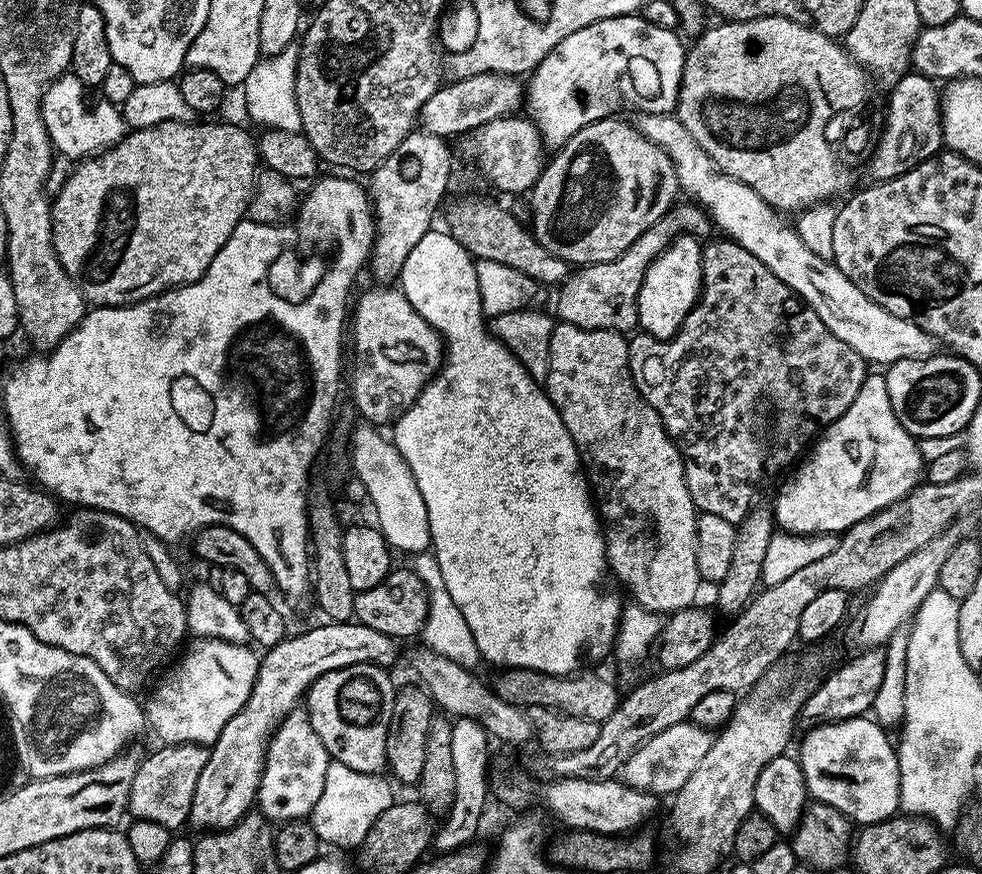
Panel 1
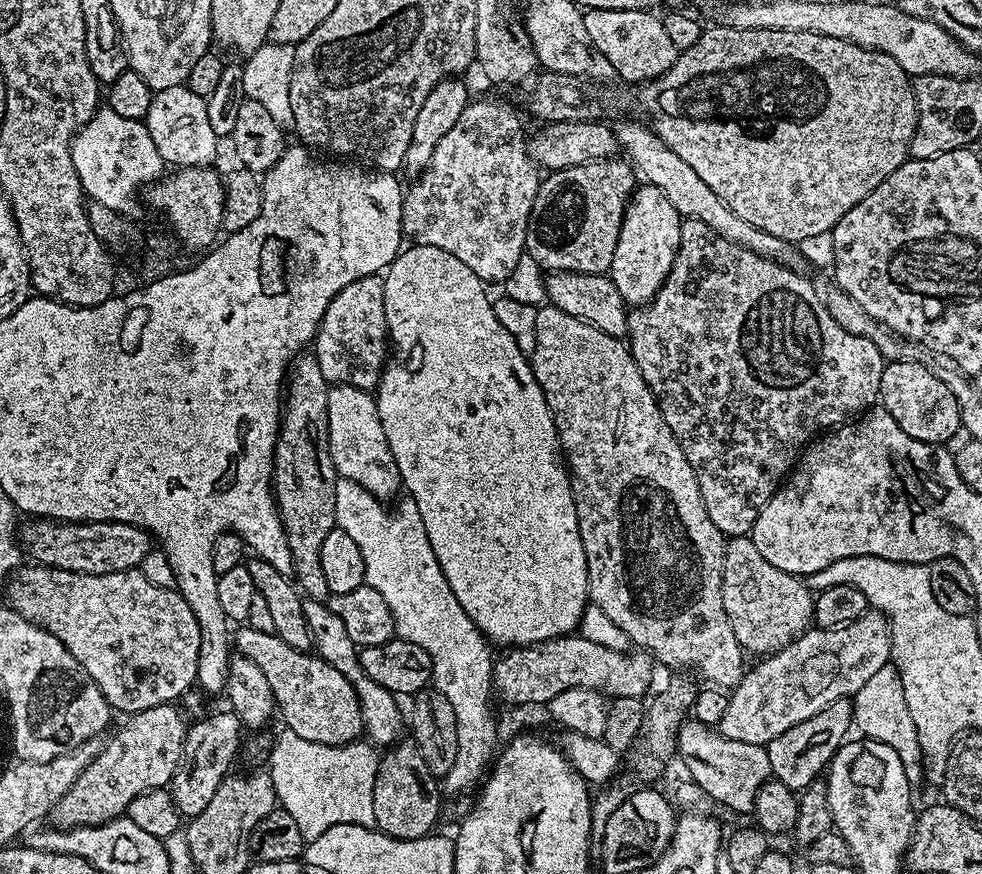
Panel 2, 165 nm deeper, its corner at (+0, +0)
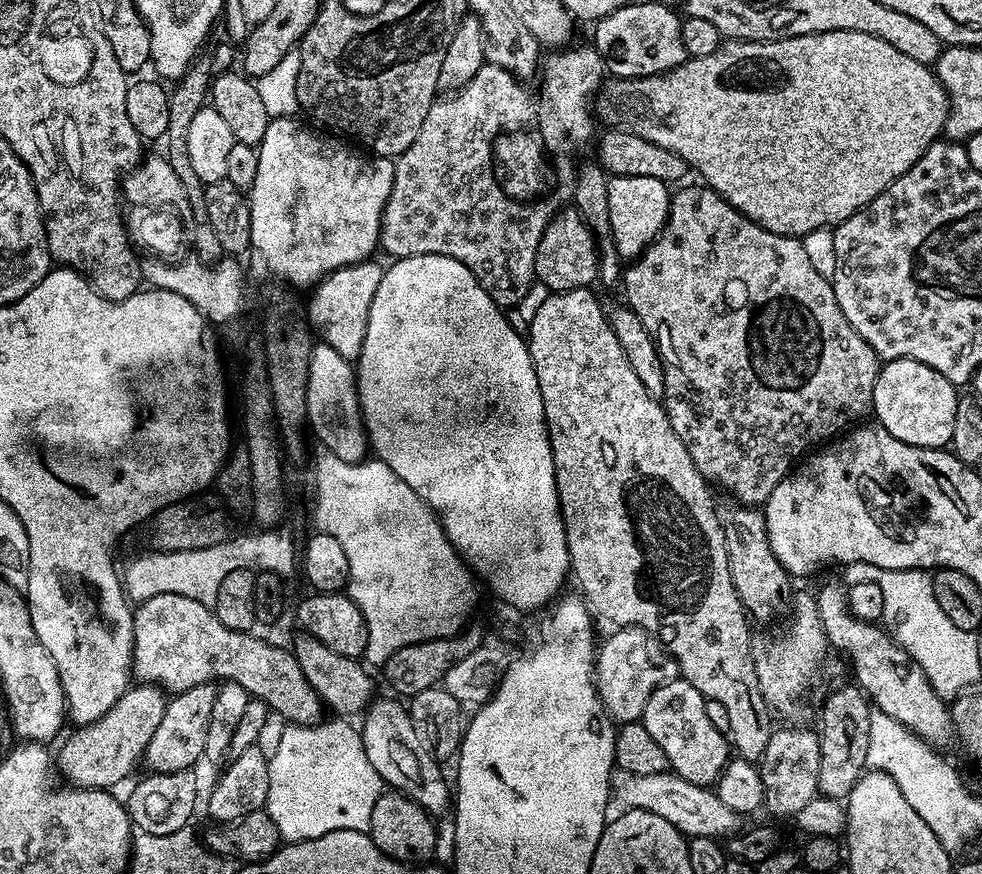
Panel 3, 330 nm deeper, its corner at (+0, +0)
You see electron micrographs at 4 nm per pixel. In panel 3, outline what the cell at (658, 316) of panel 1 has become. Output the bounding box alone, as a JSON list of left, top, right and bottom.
[608,176,670,258]

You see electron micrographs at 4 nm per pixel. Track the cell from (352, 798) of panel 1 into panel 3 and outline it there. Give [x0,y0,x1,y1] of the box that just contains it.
[266,718,382,841]

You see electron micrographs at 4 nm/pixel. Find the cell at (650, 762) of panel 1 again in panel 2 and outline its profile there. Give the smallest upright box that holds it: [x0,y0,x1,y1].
[718,610,892,746]

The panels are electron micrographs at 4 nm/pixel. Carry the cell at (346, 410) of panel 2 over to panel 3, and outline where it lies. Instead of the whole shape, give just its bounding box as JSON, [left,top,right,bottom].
[306,342,369,463]

